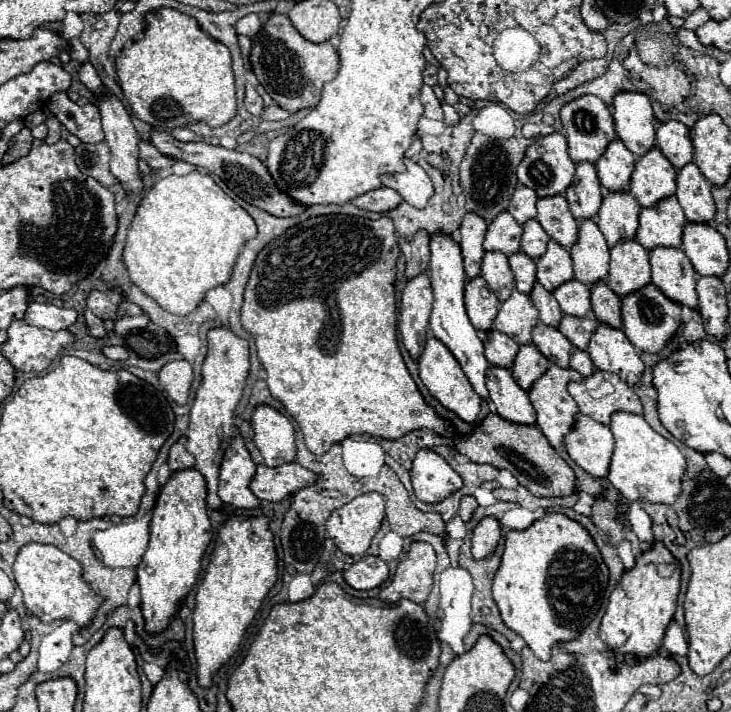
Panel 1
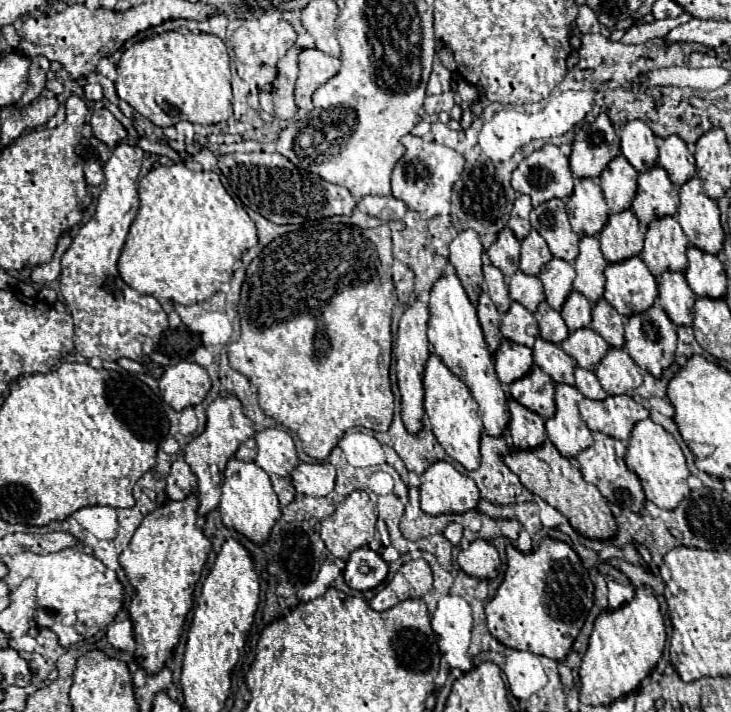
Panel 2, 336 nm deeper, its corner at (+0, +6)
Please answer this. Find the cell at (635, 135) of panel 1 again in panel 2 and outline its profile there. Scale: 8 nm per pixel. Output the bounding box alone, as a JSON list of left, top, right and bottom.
[621,121,657,173]

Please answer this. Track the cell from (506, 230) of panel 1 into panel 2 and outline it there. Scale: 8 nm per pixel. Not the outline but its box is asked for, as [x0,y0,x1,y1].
[487,229,521,277]

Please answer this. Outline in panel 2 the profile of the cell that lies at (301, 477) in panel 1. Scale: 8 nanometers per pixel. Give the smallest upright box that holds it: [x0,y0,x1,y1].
[291,463,335,497]

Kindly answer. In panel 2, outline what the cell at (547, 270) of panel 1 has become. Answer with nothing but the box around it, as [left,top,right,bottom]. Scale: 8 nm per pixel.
[539,259,575,311]

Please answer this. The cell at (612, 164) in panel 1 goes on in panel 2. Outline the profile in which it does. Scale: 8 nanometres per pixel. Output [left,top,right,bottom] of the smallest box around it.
[599,155,639,213]

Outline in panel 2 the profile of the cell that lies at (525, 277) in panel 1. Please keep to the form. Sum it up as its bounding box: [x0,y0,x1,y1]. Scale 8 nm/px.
[509,271,545,313]

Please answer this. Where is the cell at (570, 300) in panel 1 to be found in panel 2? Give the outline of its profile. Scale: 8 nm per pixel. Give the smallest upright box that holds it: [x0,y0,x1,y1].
[561,291,591,331]

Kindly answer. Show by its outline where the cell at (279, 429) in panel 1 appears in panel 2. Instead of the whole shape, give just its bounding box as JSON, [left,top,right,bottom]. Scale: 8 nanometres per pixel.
[255,429,299,505]

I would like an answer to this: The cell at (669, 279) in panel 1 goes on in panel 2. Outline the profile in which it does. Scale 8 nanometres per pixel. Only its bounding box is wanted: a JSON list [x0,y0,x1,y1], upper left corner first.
[659,271,695,325]

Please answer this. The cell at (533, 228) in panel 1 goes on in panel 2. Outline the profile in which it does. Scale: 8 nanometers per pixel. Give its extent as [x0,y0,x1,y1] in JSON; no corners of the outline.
[521,229,553,275]

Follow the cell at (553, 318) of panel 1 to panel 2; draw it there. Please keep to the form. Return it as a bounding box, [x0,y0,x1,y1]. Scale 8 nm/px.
[535,301,569,345]

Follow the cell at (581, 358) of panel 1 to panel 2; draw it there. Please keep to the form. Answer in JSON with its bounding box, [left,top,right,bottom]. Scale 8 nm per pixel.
[575,367,605,399]

